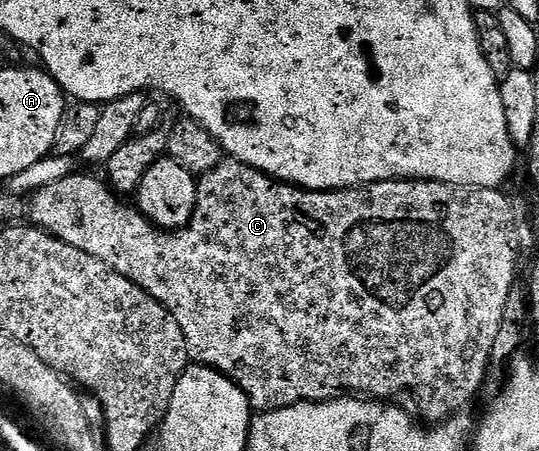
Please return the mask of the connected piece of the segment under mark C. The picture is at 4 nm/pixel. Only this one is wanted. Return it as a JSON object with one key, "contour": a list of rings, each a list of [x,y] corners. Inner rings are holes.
{"contour":[[[232,158],[222,159],[219,167],[205,173],[197,181],[197,201],[193,217],[189,219],[186,228],[176,230],[162,230],[145,218],[145,215],[138,212],[136,207],[125,204],[117,204],[119,196],[117,192],[109,186],[100,176],[80,176],[74,174],[67,178],[59,178],[59,182],[51,182],[51,186],[43,186],[39,191],[32,193],[30,204],[27,204],[27,216],[34,225],[42,228],[43,231],[51,233],[55,238],[67,242],[67,246],[75,246],[75,250],[83,250],[95,258],[99,258],[107,266],[111,266],[123,278],[135,282],[151,298],[155,298],[165,309],[179,322],[179,330],[183,330],[183,338],[189,347],[189,355],[196,363],[205,365],[206,368],[215,368],[225,375],[228,380],[233,380],[241,387],[243,394],[247,394],[250,408],[258,413],[274,412],[280,408],[286,408],[292,404],[302,402],[320,402],[322,400],[332,400],[338,394],[360,394],[365,398],[397,398],[400,392],[406,392],[411,399],[417,403],[416,411],[421,411],[420,419],[425,422],[445,422],[460,410],[464,404],[469,404],[477,396],[477,391],[481,388],[481,383],[485,380],[485,371],[491,368],[493,359],[493,333],[497,331],[499,323],[499,310],[507,306],[507,298],[514,295],[513,283],[517,280],[517,212],[513,209],[513,204],[504,196],[504,191],[495,188],[468,188],[467,186],[455,186],[454,184],[444,184],[438,180],[384,180],[374,184],[365,184],[361,188],[340,188],[334,192],[312,192],[306,188],[297,188],[293,184],[282,184],[280,180],[247,166],[243,162]]]}

